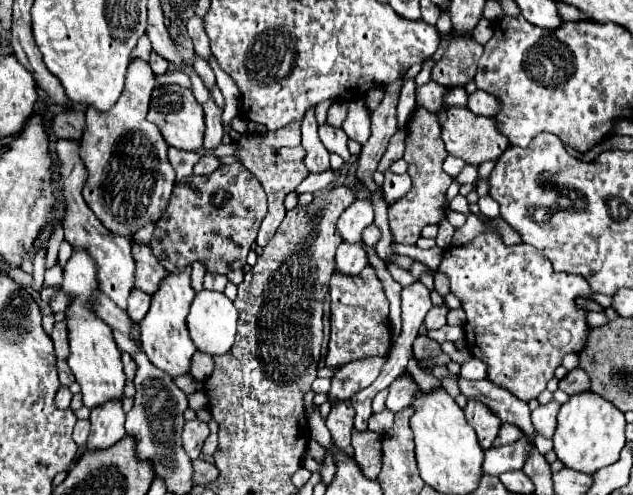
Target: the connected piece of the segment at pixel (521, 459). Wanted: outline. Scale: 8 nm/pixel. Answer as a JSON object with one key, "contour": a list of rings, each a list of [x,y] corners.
{"contour":[[[524,435],[524,439],[520,437],[518,441],[498,447],[498,449],[488,449],[484,455],[484,473],[486,475],[502,475],[506,471],[514,471],[514,469],[522,469],[528,455],[530,455],[530,447],[532,447],[532,439]]]}

